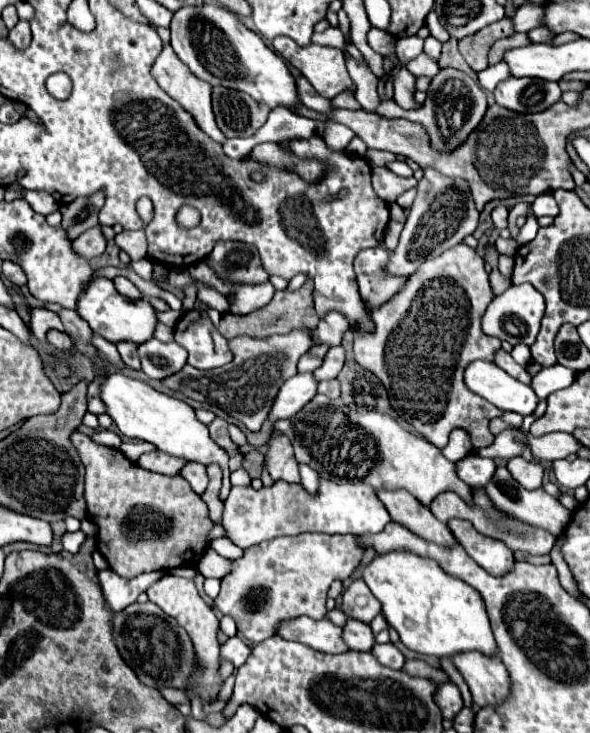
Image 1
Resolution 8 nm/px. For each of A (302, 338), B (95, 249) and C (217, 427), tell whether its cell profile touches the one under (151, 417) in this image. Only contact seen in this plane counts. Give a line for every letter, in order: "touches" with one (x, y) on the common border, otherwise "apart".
A: touches (168, 392)
B: apart
C: touches (213, 439)

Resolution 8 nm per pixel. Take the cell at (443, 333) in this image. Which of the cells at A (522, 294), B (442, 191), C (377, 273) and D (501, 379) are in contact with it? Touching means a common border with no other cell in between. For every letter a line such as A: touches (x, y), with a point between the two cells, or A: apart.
A: touches (480, 324)
B: touches (420, 264)
C: touches (391, 297)
D: touches (474, 391)

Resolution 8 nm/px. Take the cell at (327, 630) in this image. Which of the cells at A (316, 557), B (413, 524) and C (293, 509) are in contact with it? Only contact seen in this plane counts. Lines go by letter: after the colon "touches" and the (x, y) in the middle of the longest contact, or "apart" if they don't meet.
A: touches (297, 617)
B: apart
C: apart

